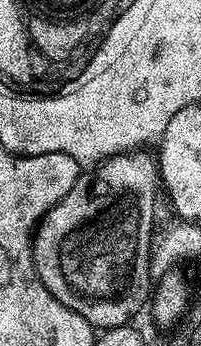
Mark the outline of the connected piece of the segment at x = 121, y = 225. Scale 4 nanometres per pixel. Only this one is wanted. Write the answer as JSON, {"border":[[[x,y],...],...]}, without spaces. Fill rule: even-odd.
{"border":[[[147,150],[120,152],[118,156],[111,156],[107,160],[102,160],[101,163],[94,165],[90,170],[80,174],[77,178],[77,182],[73,182],[69,194],[65,194],[65,198],[61,198],[59,204],[55,204],[47,211],[46,216],[39,221],[33,233],[31,257],[35,263],[35,272],[39,275],[39,280],[45,286],[45,290],[49,290],[49,294],[53,294],[53,298],[57,298],[57,302],[61,302],[69,310],[81,314],[81,318],[85,318],[85,322],[89,322],[91,327],[96,330],[116,328],[122,324],[131,324],[132,321],[134,321],[134,316],[137,315],[142,308],[144,311],[145,305],[152,295],[153,281],[150,278],[150,266],[153,235],[151,236],[151,227],[155,224],[155,195],[157,195],[158,192],[160,195],[161,181],[159,178],[158,159],[156,159],[152,153],[150,156]]]}

